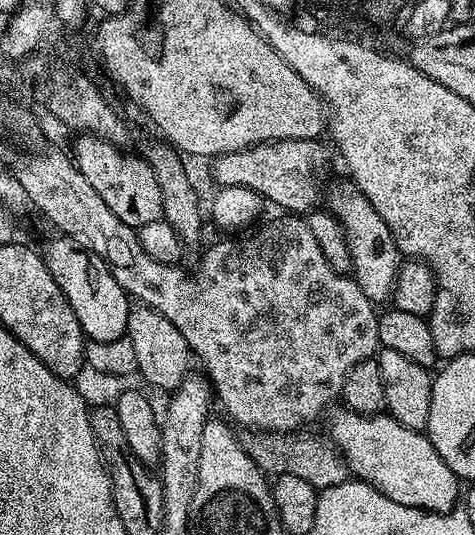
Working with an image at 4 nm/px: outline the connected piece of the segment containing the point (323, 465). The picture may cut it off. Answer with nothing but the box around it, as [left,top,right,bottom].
[246,433,349,490]

